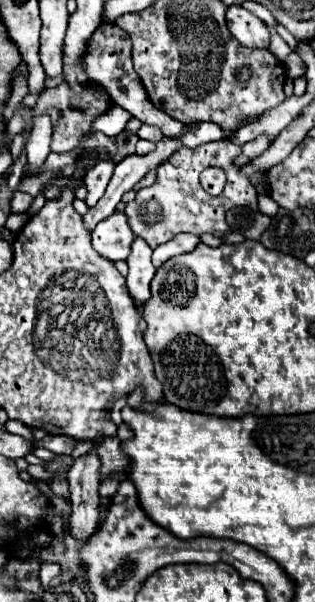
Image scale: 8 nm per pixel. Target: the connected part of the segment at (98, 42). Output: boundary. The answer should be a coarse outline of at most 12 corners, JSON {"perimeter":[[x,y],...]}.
{"perimeter":[[101,23],[87,43],[87,79],[165,135],[181,133],[159,111],[131,63],[131,39]]}

